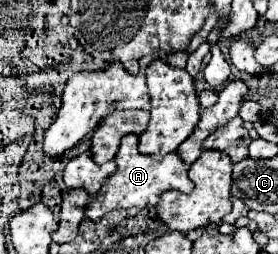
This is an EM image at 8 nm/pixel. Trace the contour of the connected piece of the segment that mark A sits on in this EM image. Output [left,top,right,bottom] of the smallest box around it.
[85,134,193,220]

